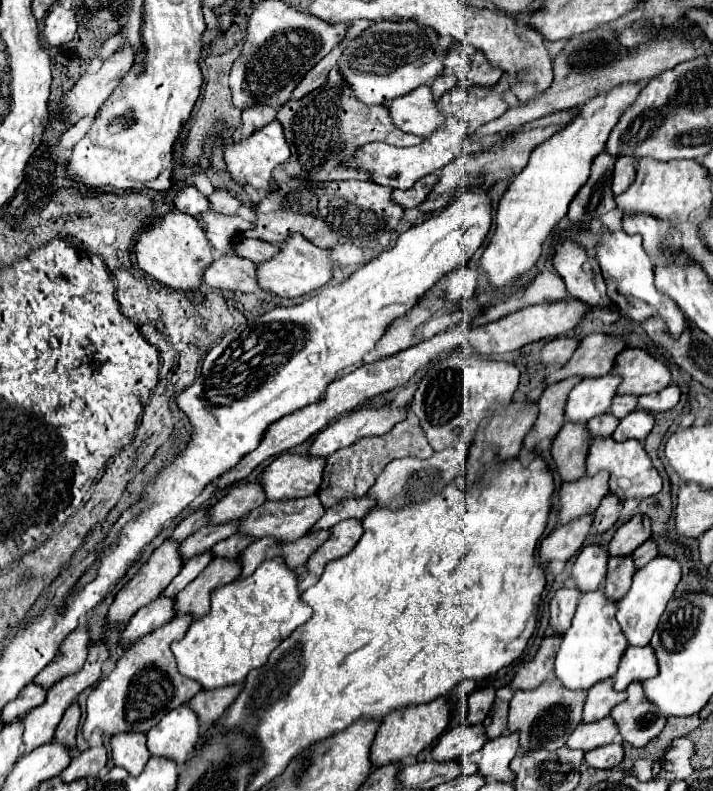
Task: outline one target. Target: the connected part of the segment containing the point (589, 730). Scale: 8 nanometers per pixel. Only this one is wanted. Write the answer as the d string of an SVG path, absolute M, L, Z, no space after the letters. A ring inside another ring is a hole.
M606 717L594 723L580 723L570 735L566 745L574 749L590 751L616 741L616 737L618 737L618 725L614 723L612 717Z

